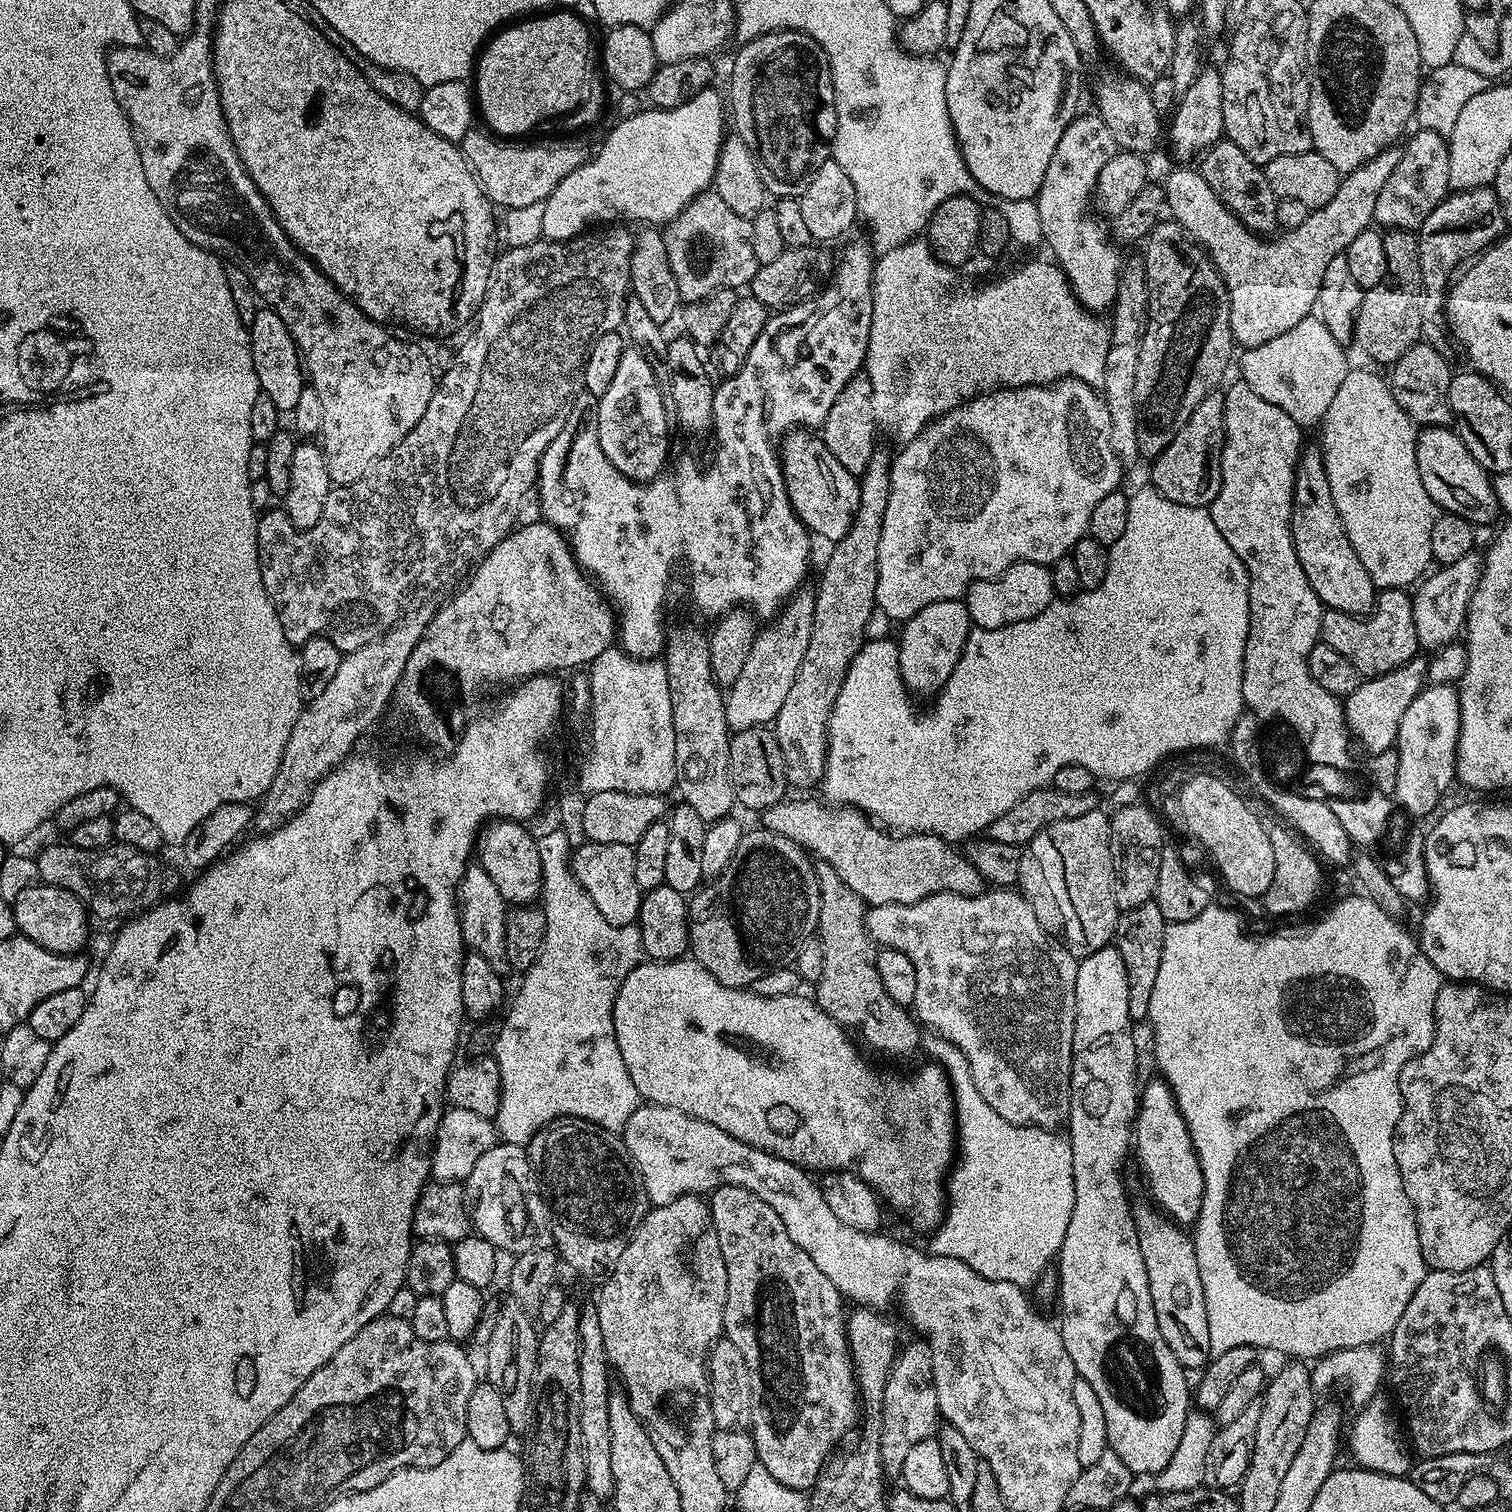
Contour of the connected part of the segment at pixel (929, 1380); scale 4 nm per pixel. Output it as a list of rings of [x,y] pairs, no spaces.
[[[916,1338],[913,1344],[899,1349],[880,1407],[880,1453],[885,1477],[902,1477],[902,1466],[906,1466],[906,1457],[918,1442],[935,1437],[941,1423],[938,1394],[934,1386],[934,1366],[932,1352],[923,1339]]]

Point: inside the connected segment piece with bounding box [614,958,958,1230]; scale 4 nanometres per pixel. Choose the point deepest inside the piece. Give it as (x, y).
(779, 1074)

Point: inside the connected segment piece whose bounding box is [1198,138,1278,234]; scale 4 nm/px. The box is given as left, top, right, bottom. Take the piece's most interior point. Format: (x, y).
(1240, 184)

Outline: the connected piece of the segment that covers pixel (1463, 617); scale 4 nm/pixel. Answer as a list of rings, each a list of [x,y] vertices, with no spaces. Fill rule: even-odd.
[[[1473,550],[1458,558],[1458,562],[1437,567],[1437,572],[1429,571],[1419,581],[1415,589],[1417,592],[1413,591],[1411,598],[1414,610],[1414,634],[1418,634],[1421,649],[1445,648],[1459,637],[1456,636],[1459,632],[1461,635],[1465,631],[1470,598],[1480,581],[1481,567],[1481,553]]]

